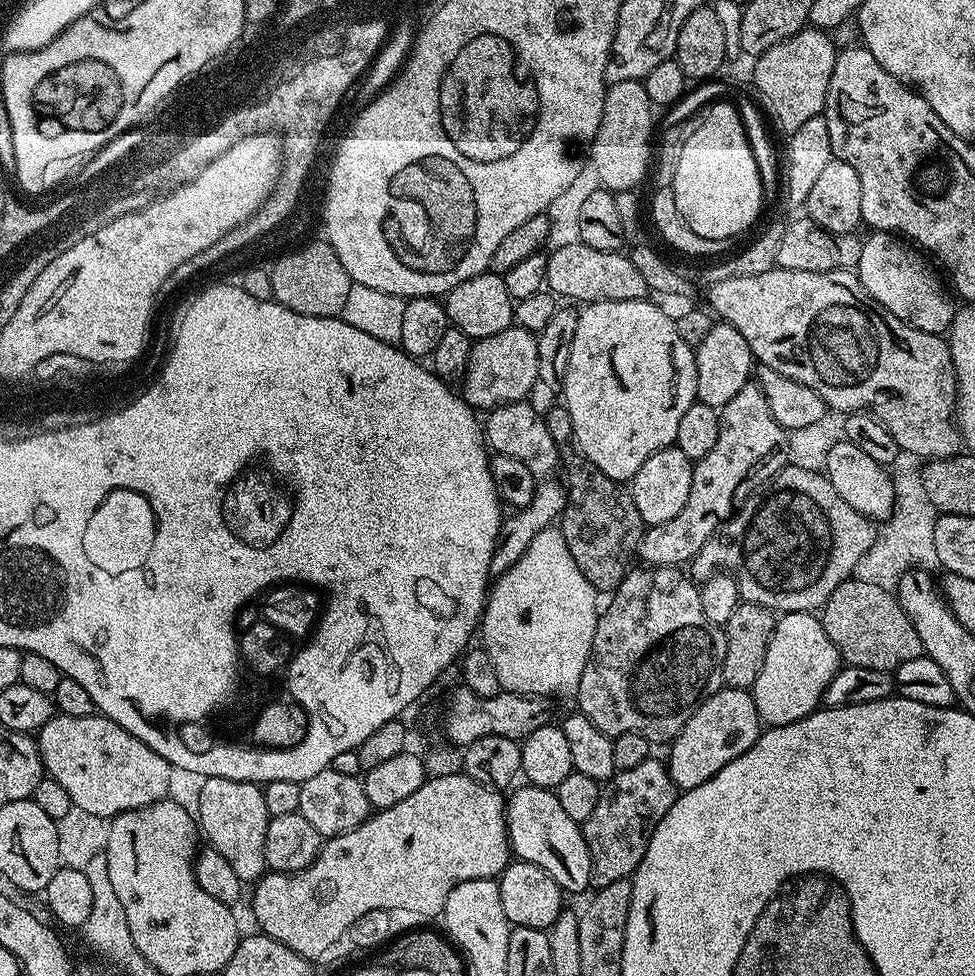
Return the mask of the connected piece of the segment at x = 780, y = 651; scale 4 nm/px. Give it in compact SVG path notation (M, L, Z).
M810 612L783 613L776 621L770 646L766 646L766 662L762 662L762 670L758 670L758 678L750 689L761 721L765 725L777 728L790 722L798 722L815 712L821 707L826 686L830 686L834 674L838 674L841 667L840 651L836 649L834 642L830 642L830 634L826 634L819 615Z

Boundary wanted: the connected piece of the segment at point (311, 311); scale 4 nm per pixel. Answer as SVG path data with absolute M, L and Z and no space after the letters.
M326 242L300 247L302 246L293 247L275 257L276 265L270 268L272 299L303 316L339 317L353 285L350 274L346 274L346 266L338 262L338 254L334 254L334 250Z

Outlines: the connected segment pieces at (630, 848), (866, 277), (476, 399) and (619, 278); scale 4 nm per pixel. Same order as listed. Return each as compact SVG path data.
M649 758L638 762L638 766L630 766L630 770L622 770L610 777L600 789L598 806L594 806L590 818L586 818L582 825L586 846L589 847L590 862L592 863L593 889L610 886L610 882L627 880L636 871L646 854L646 846L650 846L652 832L666 818L666 810L674 806L678 795L676 783L670 778L667 763L663 759Z
M873 231L863 237L862 258L856 263L855 273L864 289L885 308L918 330L937 334L947 333L956 313L955 306L944 288L941 273L931 268L925 257L911 243L891 232Z
M513 326L473 343L468 368L462 381L462 395L473 410L491 410L501 408L504 404L518 404L529 399L532 387L537 387L540 378L536 337L535 332Z
M571 244L561 248L551 249L547 253L548 265L546 266L546 278L544 283L547 291L551 292L557 298L563 298L565 301L576 302L572 300L581 300L581 305L587 306L597 304L598 302L630 302L631 300L642 300L649 295L649 288L642 280L641 271L634 266L634 262L628 254L623 251L611 252L610 250L594 250L585 244Z

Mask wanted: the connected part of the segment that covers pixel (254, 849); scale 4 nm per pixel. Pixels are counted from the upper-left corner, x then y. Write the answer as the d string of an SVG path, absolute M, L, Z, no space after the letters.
M205 776L199 781L199 792L194 797L194 816L198 821L199 831L204 836L207 843L214 850L218 850L218 854L222 854L222 858L226 858L226 862L230 862L230 867L234 869L234 874L238 874L241 882L255 882L264 875L268 868L266 862L266 826L270 819L266 810L266 798L264 797L264 789L259 784L251 784L250 782L238 782L234 778L214 778L213 776Z

